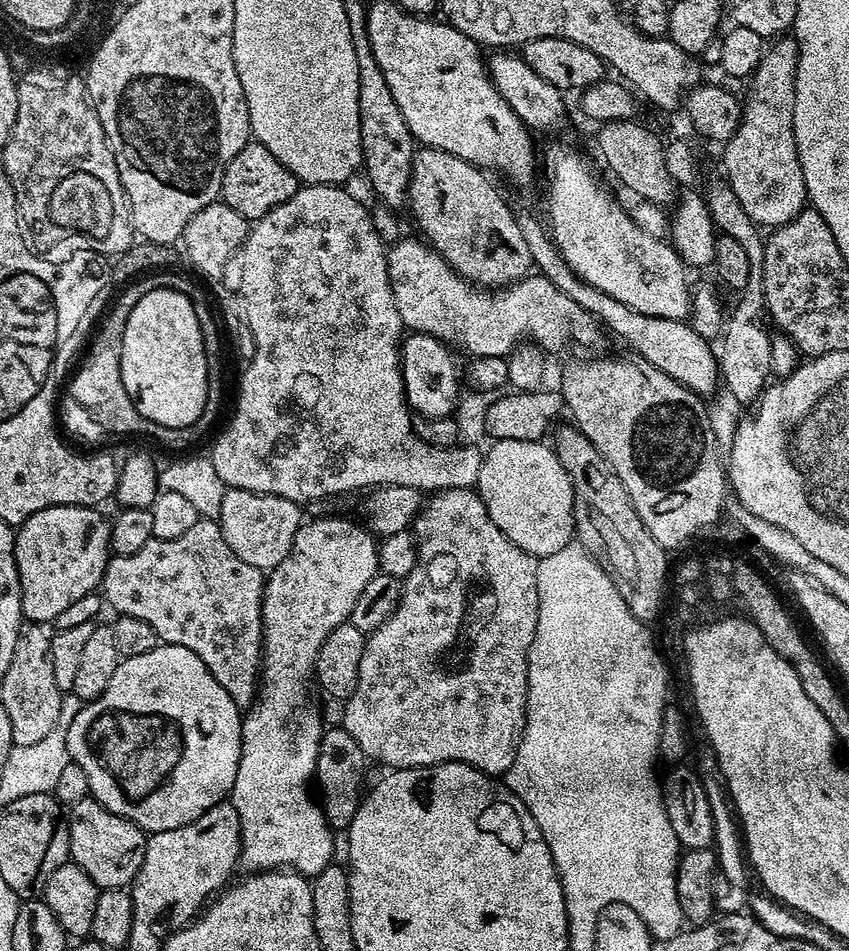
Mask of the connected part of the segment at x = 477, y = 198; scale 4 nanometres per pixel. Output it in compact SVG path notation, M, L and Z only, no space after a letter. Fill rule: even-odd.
M421 147L412 160L406 208L412 211L416 224L421 228L423 239L439 252L459 276L476 286L489 290L499 290L507 285L523 280L533 271L530 246L522 238L520 220L512 213L504 196L487 180L485 173L477 165L468 164L446 150Z

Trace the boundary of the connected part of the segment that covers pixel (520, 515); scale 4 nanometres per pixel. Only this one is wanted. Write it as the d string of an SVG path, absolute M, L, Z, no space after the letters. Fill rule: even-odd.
M535 440L493 441L476 470L476 491L491 520L516 546L534 557L549 556L571 543L575 492L553 447Z

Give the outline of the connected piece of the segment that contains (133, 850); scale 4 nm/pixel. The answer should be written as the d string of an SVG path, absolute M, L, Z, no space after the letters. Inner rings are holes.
M94 799L83 800L67 809L68 850L71 863L76 864L100 887L127 889L136 879L146 854L148 836L134 822L106 810Z

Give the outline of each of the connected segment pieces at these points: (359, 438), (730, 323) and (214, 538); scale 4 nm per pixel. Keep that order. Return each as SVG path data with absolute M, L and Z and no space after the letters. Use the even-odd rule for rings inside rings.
M310 184L307 186L297 187L296 192L290 198L286 198L286 202L282 202L278 206L274 206L274 210L270 210L264 215L261 220L255 221L249 227L248 237L242 242L242 246L230 258L230 262L226 262L226 270L222 274L222 278L218 281L219 287L234 288L238 292L242 292L244 296L244 304L246 304L246 312L240 314L248 314L248 320L252 322L254 332L258 334L258 342L248 342L252 346L260 346L258 358L252 364L248 374L238 374L238 376L246 376L246 380L238 380L238 390L240 393L236 396L236 409L232 412L232 417L228 420L228 425L220 432L220 437L212 444L210 455L214 462L214 470L218 470L218 478L222 478L225 489L237 488L243 492L257 492L258 494L270 494L278 498L290 498L290 502L301 506L307 506L311 500L324 500L327 496L336 496L339 492L352 492L355 488L368 488L367 490L375 490L381 486L392 485L394 487L414 487L419 488L424 494L440 492L444 488L472 488L474 484L474 462L472 464L472 452L463 446L455 446L449 448L435 448L433 445L428 445L418 438L418 434L414 432L412 425L413 413L410 411L408 401L404 398L404 380L400 376L400 345L402 337L405 335L406 329L402 318L398 314L398 310L394 306L394 294L390 286L390 274L388 273L388 253L386 244L380 240L378 230L375 229L372 221L372 212L369 209L364 209L364 204L360 200L355 200L350 193L347 192L347 187L337 186L334 184Z
M720 178L709 182L703 193L705 204L711 214L713 227L719 233L734 238L741 243L749 259L750 271L746 286L740 290L740 300L737 302L732 314L729 313L725 321L722 337L722 348L718 350L719 373L724 383L725 391L733 401L740 406L753 405L764 389L767 387L772 369L772 341L759 317L765 313L765 250L762 234L759 227L741 208L737 195L729 187L727 179Z
M202 518L194 526L190 526L190 530L186 530L186 534L182 534L178 538L170 538L169 540L153 538L148 540L146 546L142 546L142 550L137 550L135 554L113 555L104 571L102 600L107 607L109 604L113 608L113 613L138 618L142 622L146 622L146 626L150 626L154 630L157 641L186 646L186 650L194 650L194 654L198 654L198 658L202 658L202 662L206 662L206 670L210 670L210 674L214 674L214 678L218 678L218 686L222 686L222 690L226 690L226 694L230 694L230 698L234 698L236 704L248 706L258 695L258 673L264 647L262 602L264 601L265 579L265 573L258 571L257 568L248 565L246 562L242 562L242 558L238 558L238 554L234 554L234 550L230 550L230 546L226 546L226 538L222 538L222 530L215 519Z

